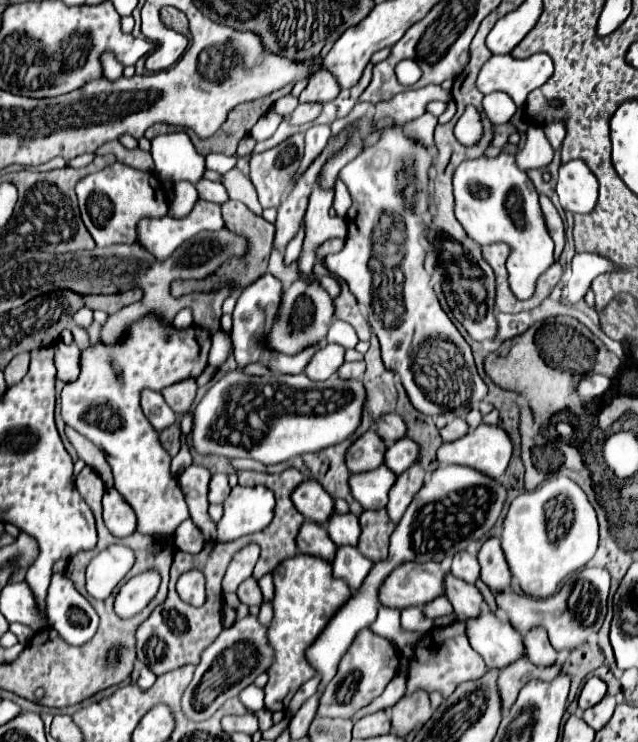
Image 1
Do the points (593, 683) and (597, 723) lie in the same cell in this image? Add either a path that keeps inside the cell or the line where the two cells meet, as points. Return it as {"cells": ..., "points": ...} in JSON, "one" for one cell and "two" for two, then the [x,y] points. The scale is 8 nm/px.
{"cells":"two","points":[[580,712],[592,708],[593,706],[595,706],[595,704],[601,703],[601,700],[604,700],[604,697],[608,695]]}

